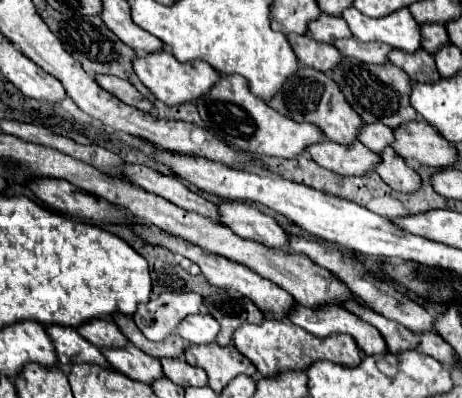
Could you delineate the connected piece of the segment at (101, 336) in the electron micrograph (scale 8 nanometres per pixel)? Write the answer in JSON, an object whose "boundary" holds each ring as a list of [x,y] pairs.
{"boundary":[[[98,318],[98,320],[88,320],[78,328],[78,334],[86,338],[90,344],[96,348],[110,348],[110,346],[124,346],[128,340],[124,334],[118,330],[118,326],[110,318]]]}

